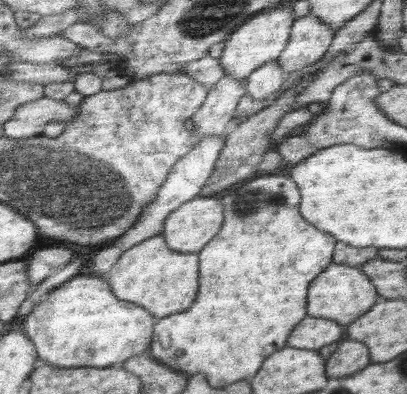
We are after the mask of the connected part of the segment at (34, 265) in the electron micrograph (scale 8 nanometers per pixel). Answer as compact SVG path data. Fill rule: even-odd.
M52 245L52 247L36 250L29 258L25 259L28 265L28 279L30 279L33 289L48 275L52 275L58 267L70 263L78 255L76 252L72 252L70 247L59 246Z

